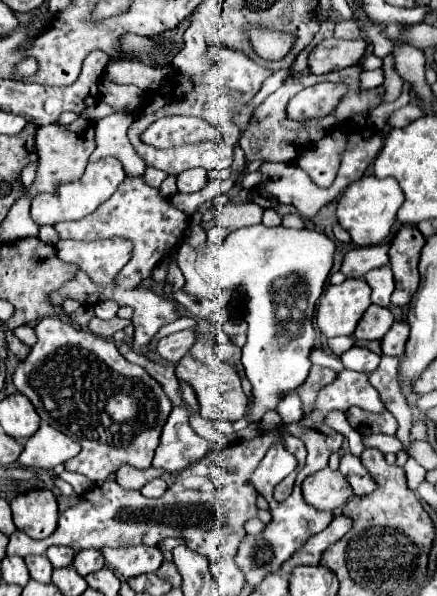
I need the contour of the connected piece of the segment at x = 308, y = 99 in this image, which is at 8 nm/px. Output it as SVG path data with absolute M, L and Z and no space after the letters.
M318 83L314 87L306 87L290 101L290 117L292 119L310 119L330 113L340 97L346 93L346 85L342 83Z

